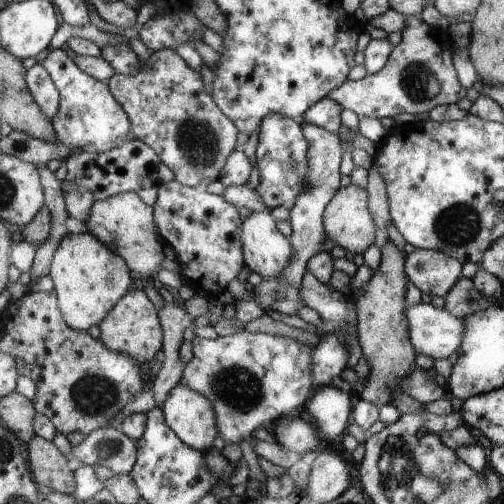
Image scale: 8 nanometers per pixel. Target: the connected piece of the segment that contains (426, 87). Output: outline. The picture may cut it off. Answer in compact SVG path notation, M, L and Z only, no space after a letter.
M405 16L406 24L401 32L400 43L392 49L388 60L382 70L374 74L368 74L364 79L347 79L338 89L331 90L327 95L337 100L343 108L352 110L359 117L371 119L381 119L384 116L394 117L398 112L408 112L408 114L428 113L432 108L440 104L456 104L460 98L466 97L466 91L459 81L452 55L454 46L450 32L440 29L440 27L428 25L421 16Z

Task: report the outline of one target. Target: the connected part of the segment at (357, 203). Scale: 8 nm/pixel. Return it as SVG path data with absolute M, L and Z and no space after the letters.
M350 184L338 189L334 198L326 205L323 212L323 227L325 235L352 254L363 254L368 248L378 243L377 228L374 216L370 211L370 195L364 188Z

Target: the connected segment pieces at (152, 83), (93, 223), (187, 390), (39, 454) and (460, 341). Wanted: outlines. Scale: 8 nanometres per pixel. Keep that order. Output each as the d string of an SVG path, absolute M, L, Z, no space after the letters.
M162 49L150 55L148 66L146 68L141 66L138 74L129 77L115 72L107 82L112 94L123 105L128 118L131 119L132 138L150 145L161 162L172 170L175 181L187 187L202 188L210 182L220 180L221 171L224 170L227 159L238 144L236 136L239 127L223 113L215 99L204 92L203 84L200 73L194 72L172 49Z
M135 192L115 194L104 200L95 200L84 225L90 234L95 235L101 243L120 255L132 270L137 270L140 287L148 290L150 301L162 310L165 301L153 286L153 277L158 273L156 268L163 258L152 207Z
M178 383L163 400L161 410L168 425L188 446L202 452L208 452L208 448L212 446L219 430L216 430L216 410L205 394L192 390L192 387L186 383Z
M35 435L28 444L28 452L36 482L63 495L75 492L77 482L74 470L52 441Z
M418 303L407 311L408 338L416 355L432 360L447 359L464 347L465 320L453 317L445 308Z

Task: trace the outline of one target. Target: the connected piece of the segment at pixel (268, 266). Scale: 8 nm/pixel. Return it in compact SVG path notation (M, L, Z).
M271 211L251 213L243 220L242 239L244 242L245 261L247 271L258 273L263 279L278 277L289 266L295 256L291 239L276 227L276 220L272 218Z

